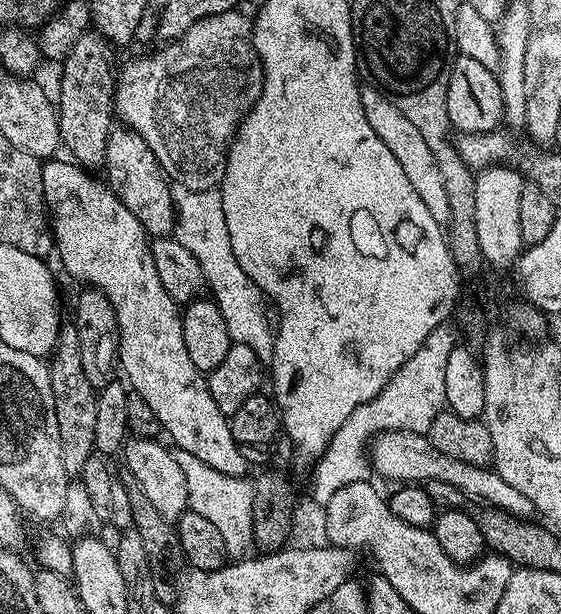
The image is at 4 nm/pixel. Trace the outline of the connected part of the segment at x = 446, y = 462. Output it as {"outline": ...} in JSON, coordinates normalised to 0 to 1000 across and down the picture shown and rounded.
{"outline":[[[693,702],[677,705],[658,725],[658,757],[683,777],[692,777],[702,787],[752,787],[765,780],[788,780],[791,787],[807,787],[834,811],[848,809],[861,816],[863,824],[881,826],[897,836],[906,836],[911,842],[939,845],[954,836],[950,819],[929,806],[929,800],[920,800],[916,793],[907,793],[893,774],[886,774],[881,762],[856,761],[822,754],[822,748],[807,748],[779,728],[772,728],[759,710],[750,705],[724,705],[722,702]]]}

